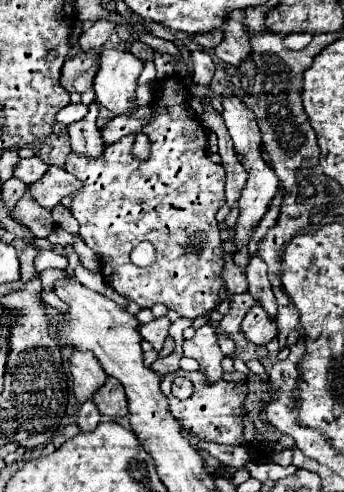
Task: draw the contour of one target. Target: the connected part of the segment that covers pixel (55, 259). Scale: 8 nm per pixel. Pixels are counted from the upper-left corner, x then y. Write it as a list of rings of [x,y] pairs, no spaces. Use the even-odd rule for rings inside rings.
[[[40,250],[34,261],[37,275],[49,268],[65,270],[68,266],[66,257],[55,254],[53,251]]]

